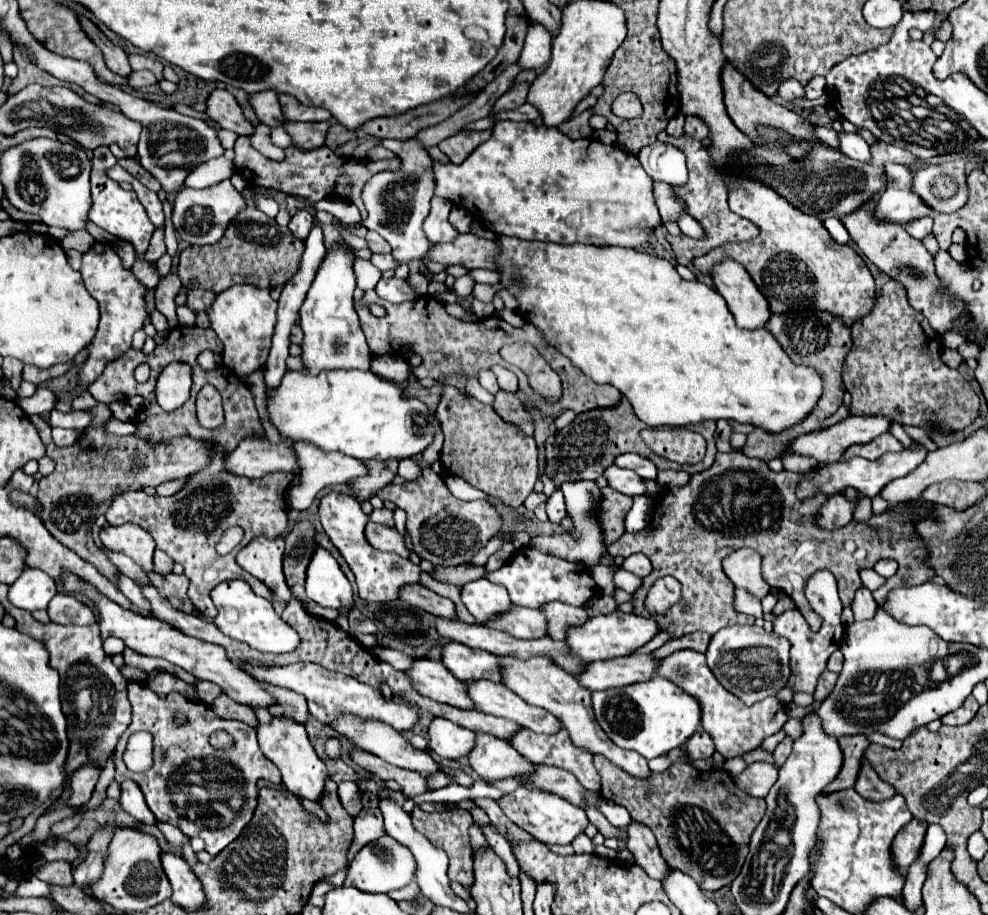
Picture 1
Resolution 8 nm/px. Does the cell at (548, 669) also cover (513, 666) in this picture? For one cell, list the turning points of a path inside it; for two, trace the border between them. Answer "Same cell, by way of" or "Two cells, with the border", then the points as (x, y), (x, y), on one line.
Same cell, by way of (530, 673)

